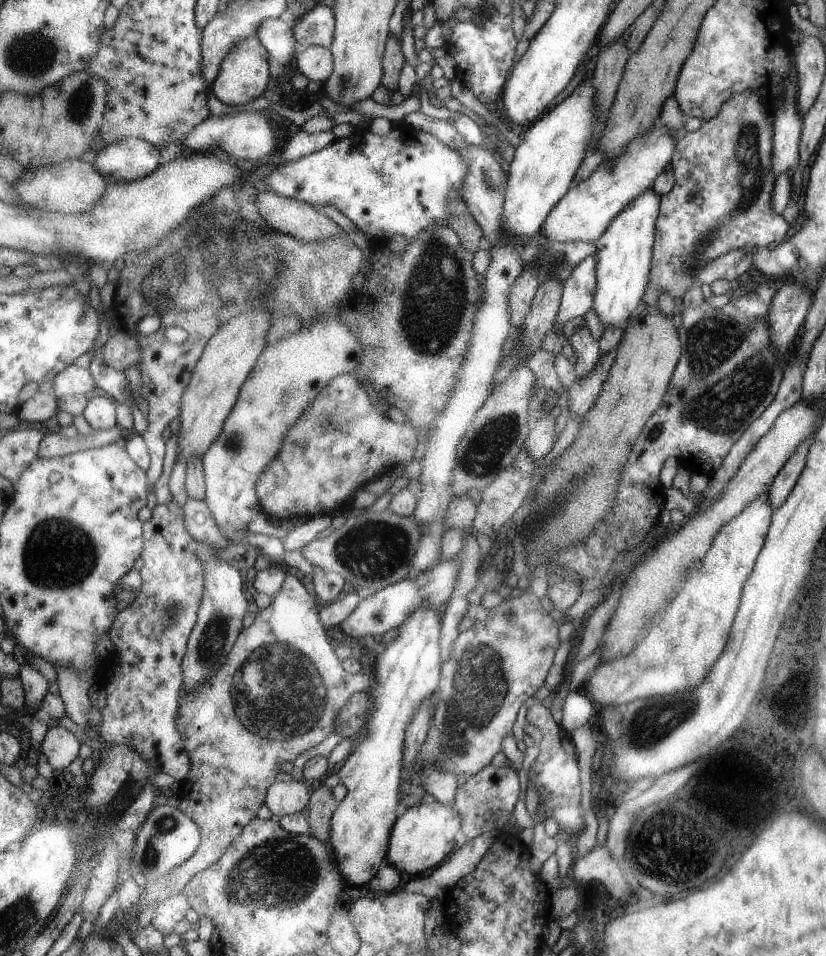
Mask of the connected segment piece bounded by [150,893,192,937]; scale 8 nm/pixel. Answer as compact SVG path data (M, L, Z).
M184 893L173 896L156 906L150 926L159 930L165 937L169 936L173 934L175 926L187 916L189 908L192 907Z

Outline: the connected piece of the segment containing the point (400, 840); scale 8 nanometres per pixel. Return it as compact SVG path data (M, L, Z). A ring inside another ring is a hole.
M435 800L401 810L398 823L391 834L387 861L395 866L407 879L418 877L423 871L437 866L453 850L453 836L459 830L456 810L443 806Z

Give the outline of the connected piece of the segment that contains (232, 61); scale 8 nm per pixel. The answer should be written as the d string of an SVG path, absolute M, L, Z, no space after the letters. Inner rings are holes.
M256 34L239 42L227 54L219 76L211 85L211 92L219 101L231 106L246 105L251 100L254 101L256 98L263 97L265 90L267 90L267 84L271 80L268 57L269 54L260 45Z

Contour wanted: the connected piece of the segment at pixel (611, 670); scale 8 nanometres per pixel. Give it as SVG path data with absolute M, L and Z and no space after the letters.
M763 492L718 532L710 551L694 566L678 595L644 632L634 651L593 666L580 690L591 704L598 710L609 706L618 709L635 698L669 697L703 683L729 642L741 586L745 586L762 551L772 515L769 494Z

